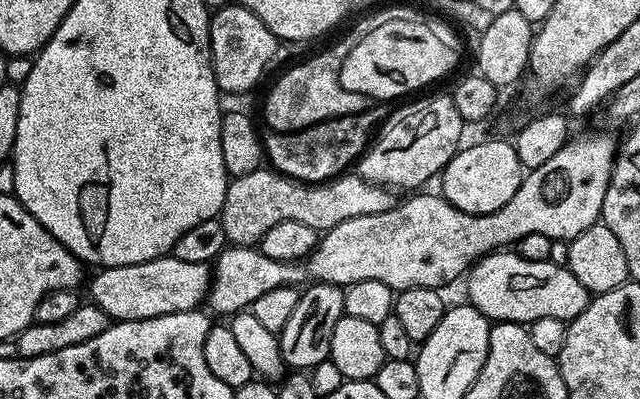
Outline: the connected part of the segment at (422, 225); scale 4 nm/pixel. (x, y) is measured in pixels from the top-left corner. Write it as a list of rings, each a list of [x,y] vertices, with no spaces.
[[[581,135],[578,139],[577,136],[570,138],[563,145],[563,149],[559,149],[559,153],[551,157],[551,161],[532,168],[524,176],[515,197],[511,197],[511,201],[507,201],[507,205],[503,205],[495,213],[463,213],[463,209],[455,209],[455,205],[451,205],[440,194],[413,193],[406,203],[398,202],[391,209],[387,209],[387,213],[351,217],[335,225],[318,238],[316,249],[308,259],[300,263],[275,261],[253,245],[226,246],[211,267],[208,306],[213,306],[224,317],[232,317],[239,311],[252,308],[253,303],[259,301],[259,297],[263,297],[263,293],[268,290],[297,287],[306,280],[338,285],[348,285],[355,281],[383,281],[383,285],[392,287],[394,292],[406,291],[412,287],[445,289],[448,283],[455,282],[457,278],[460,280],[481,256],[515,245],[523,237],[527,237],[527,233],[543,233],[543,237],[554,241],[568,241],[579,237],[583,229],[600,220],[603,197],[611,181],[614,158],[615,139],[613,143],[609,135]]]

